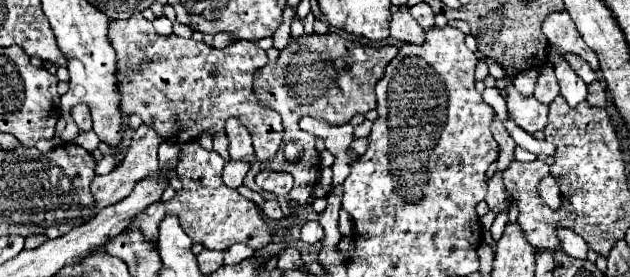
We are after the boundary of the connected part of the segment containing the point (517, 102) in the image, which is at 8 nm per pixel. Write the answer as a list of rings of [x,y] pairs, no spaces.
[[[508,87],[506,91],[508,91],[506,105],[510,119],[528,133],[542,131],[548,121],[548,105],[536,101],[534,95],[524,97],[522,93],[516,91],[516,87]]]

